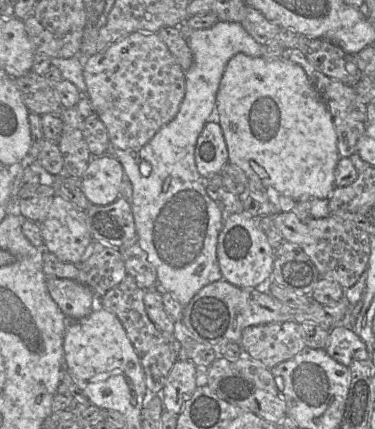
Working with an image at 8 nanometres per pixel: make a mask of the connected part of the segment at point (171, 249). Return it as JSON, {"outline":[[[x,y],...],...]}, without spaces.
{"outline":[[[219,21],[210,28],[191,31],[186,39],[193,54],[191,68],[185,72],[185,95],[172,121],[163,126],[154,137],[138,151],[123,151],[111,147],[108,153],[122,165],[133,187],[131,208],[137,243],[147,253],[148,260],[156,268],[157,289],[170,293],[183,307],[206,285],[223,279],[218,258],[218,237],[224,220],[220,205],[206,193],[207,180],[198,173],[195,148],[208,117],[216,108],[216,96],[221,78],[229,60],[236,54],[261,56],[261,45],[237,22]]]}

